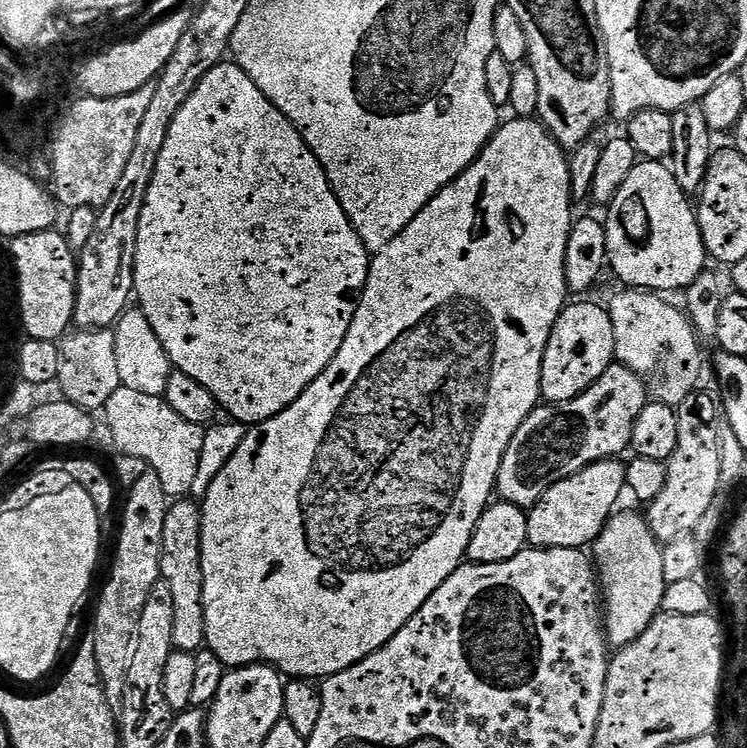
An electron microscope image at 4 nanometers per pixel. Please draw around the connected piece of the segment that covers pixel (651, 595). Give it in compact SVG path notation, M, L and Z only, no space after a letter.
M620 512L609 519L594 541L594 563L606 605L606 635L609 645L633 644L661 611L666 583L663 576L663 547L647 519L636 512Z

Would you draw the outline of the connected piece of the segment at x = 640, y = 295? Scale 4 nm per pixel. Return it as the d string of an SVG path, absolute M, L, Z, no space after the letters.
M625 289L607 303L614 326L614 358L652 382L658 392L657 399L666 405L679 407L692 392L702 374L702 351L692 321L668 304L661 295L641 289Z

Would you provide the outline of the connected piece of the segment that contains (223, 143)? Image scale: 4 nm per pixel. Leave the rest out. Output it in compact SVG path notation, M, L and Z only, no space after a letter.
M221 62L216 67L210 69L210 71L201 78L200 84L193 93L190 94L188 101L182 105L173 118L169 133L166 134L165 145L162 146L162 154L158 154L158 166L154 170L154 178L150 182L150 190L146 194L146 202L142 206L142 218L138 226L136 287L134 289L134 296L137 301L140 299L140 304L138 304L139 311L144 312L146 318L150 322L150 326L154 326L154 334L158 334L158 338L166 350L168 359L172 362L173 369L177 372L190 374L190 378L194 378L194 382L206 386L206 390L210 390L210 394L214 394L217 405L219 405L223 411L225 408L225 410L229 412L228 416L239 424L245 426L261 424L270 418L274 418L278 414L282 414L282 410L286 410L322 373L324 373L326 366L330 366L330 362L338 354L338 350L342 346L342 342L346 338L346 334L352 325L352 319L356 313L356 306L360 299L360 294L364 291L364 284L368 281L369 263L370 254L364 248L363 242L358 238L354 226L348 221L348 215L342 210L342 206L338 202L338 198L330 186L328 176L324 172L323 166L321 166L318 162L318 158L310 150L310 146L300 136L300 129L295 128L294 125L268 101L266 94L262 94L262 90L258 90L256 83L254 83L237 64L234 62Z

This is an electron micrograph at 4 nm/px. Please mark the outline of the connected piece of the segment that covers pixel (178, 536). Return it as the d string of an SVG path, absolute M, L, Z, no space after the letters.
M192 498L177 499L169 507L166 526L162 530L162 554L160 555L162 584L170 590L170 598L174 598L172 646L175 651L193 654L201 651L206 644L201 511L201 505Z

